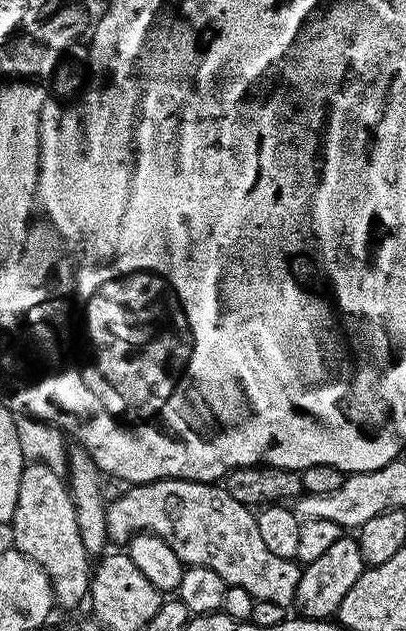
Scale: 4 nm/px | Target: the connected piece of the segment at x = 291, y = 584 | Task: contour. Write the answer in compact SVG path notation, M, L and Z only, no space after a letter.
M162 479L156 483L136 483L126 490L124 495L119 495L112 503L110 500L106 504L107 538L112 544L126 545L131 542L132 535L140 533L156 535L165 541L165 545L169 545L169 549L173 549L173 553L177 553L179 560L186 566L213 569L213 573L226 581L228 587L245 589L245 593L256 600L273 601L286 608L294 604L300 564L295 559L275 556L263 544L255 520L256 512L241 505L241 501L233 501L223 486L188 479Z

